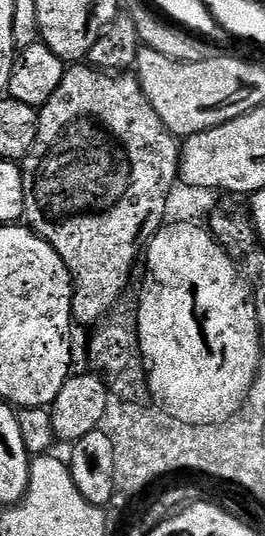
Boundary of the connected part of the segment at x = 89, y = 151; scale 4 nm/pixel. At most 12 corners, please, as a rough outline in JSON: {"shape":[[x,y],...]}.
{"shape":[[136,73],[40,107],[24,221],[92,328],[166,221],[179,142]]}

